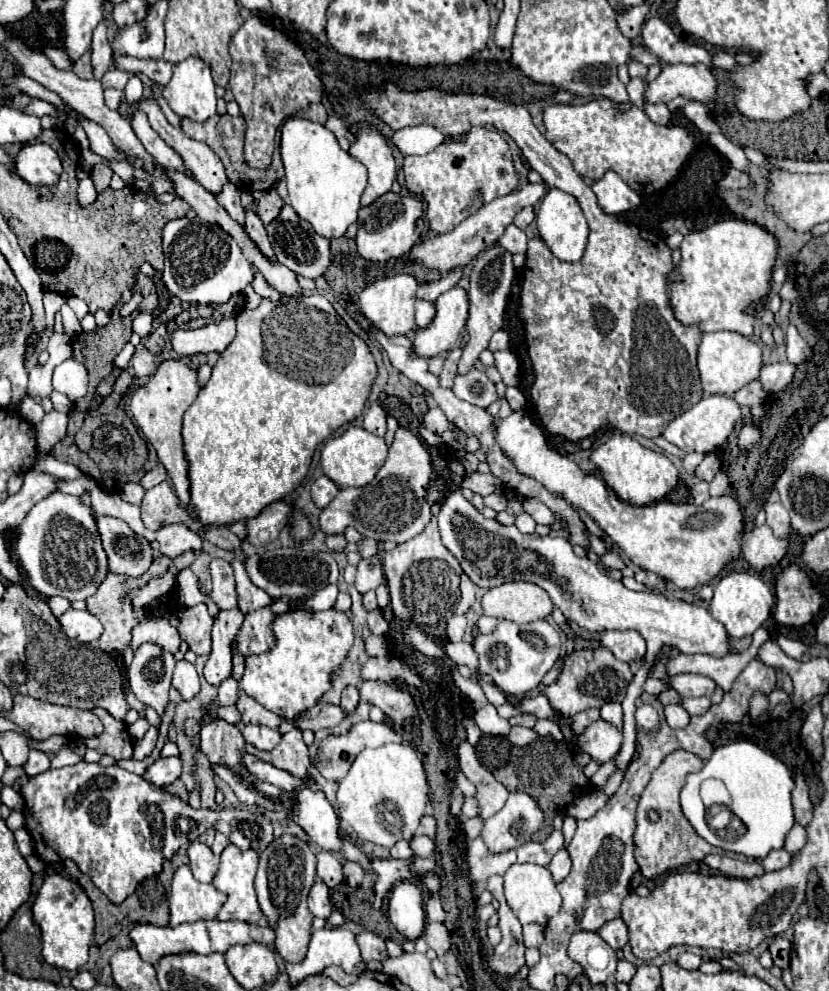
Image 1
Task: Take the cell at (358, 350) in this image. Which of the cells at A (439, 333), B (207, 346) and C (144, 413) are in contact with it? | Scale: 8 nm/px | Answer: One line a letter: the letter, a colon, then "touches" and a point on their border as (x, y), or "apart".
A: apart
B: touches (233, 338)
C: touches (184, 449)

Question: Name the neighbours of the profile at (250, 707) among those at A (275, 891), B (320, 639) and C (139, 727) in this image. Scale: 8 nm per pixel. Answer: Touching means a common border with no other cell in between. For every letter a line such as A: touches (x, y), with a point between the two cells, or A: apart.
A: apart
B: touches (257, 702)
C: apart

